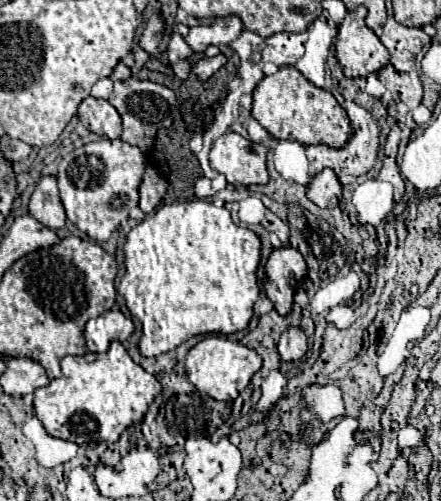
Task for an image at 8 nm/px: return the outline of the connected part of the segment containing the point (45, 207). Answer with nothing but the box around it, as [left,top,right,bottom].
[29,175,67,229]

